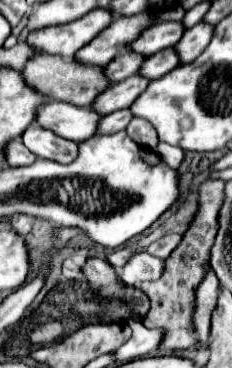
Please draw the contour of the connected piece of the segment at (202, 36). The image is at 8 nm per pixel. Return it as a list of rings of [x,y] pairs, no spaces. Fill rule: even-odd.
[[[203,22],[185,30],[185,36],[181,36],[181,40],[173,46],[173,50],[179,56],[179,64],[193,62],[209,44],[211,34],[213,34],[213,26],[207,26]]]

